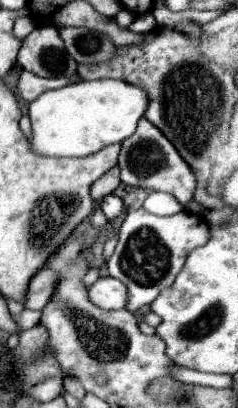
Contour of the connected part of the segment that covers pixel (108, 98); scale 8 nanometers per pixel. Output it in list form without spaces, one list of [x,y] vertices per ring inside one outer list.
[[[79,80],[75,84],[43,92],[29,104],[31,150],[39,156],[83,158],[101,148],[129,138],[137,120],[147,110],[147,94],[123,80]]]

